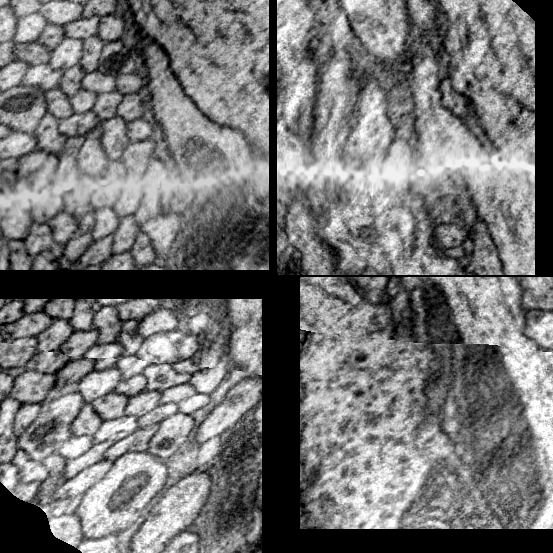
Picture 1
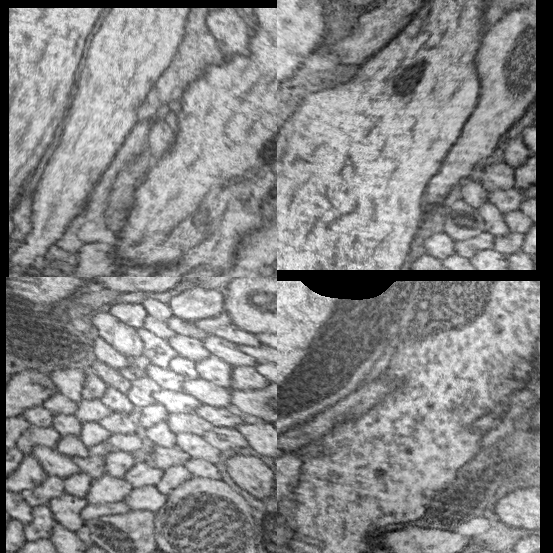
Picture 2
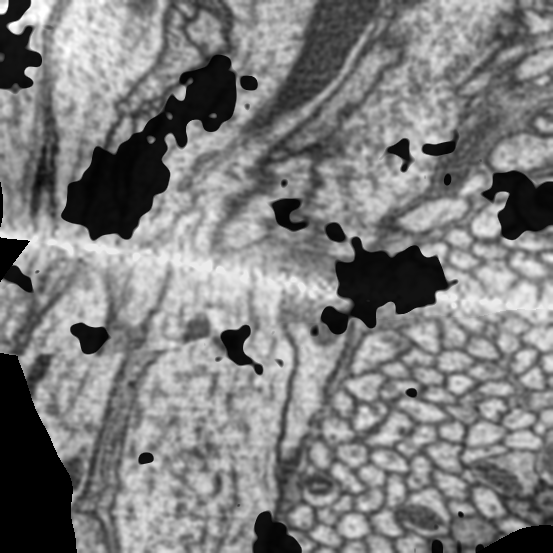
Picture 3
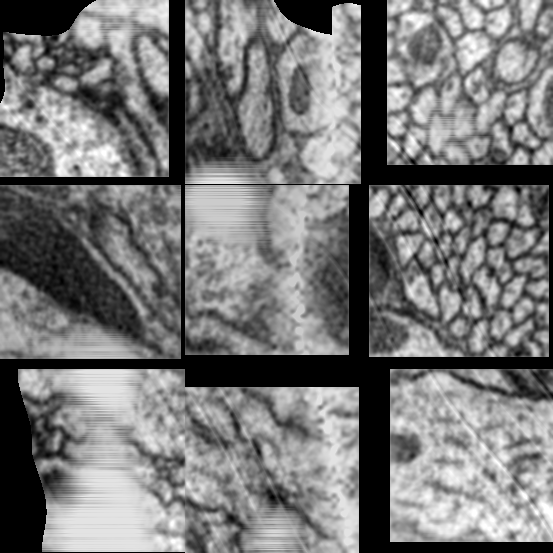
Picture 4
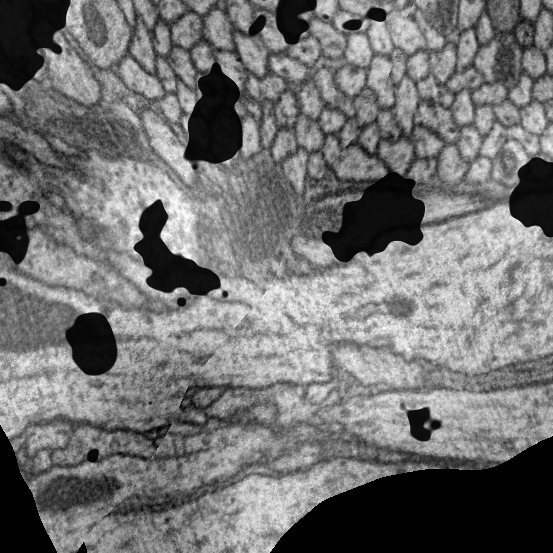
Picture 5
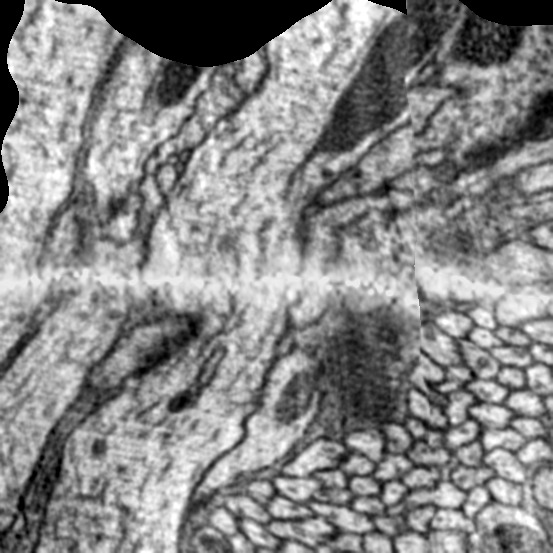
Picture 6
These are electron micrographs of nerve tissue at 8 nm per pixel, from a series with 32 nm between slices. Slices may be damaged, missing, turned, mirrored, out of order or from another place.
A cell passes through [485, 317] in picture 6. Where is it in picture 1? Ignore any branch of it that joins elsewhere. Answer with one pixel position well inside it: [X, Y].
[194, 402]

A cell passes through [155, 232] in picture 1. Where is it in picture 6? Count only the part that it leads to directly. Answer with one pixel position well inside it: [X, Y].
[369, 443]

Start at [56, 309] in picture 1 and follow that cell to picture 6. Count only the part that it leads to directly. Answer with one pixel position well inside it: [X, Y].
[470, 454]

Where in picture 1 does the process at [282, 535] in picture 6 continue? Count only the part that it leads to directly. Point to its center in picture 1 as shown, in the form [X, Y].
[92, 158]

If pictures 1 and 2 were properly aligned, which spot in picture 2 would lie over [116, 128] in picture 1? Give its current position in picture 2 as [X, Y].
[526, 176]

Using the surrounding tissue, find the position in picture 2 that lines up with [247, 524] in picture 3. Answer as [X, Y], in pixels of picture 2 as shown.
[381, 246]

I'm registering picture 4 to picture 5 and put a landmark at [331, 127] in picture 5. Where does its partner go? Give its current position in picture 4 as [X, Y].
[449, 229]

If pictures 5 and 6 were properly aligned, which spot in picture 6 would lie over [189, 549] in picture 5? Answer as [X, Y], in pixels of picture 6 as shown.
[41, 95]

